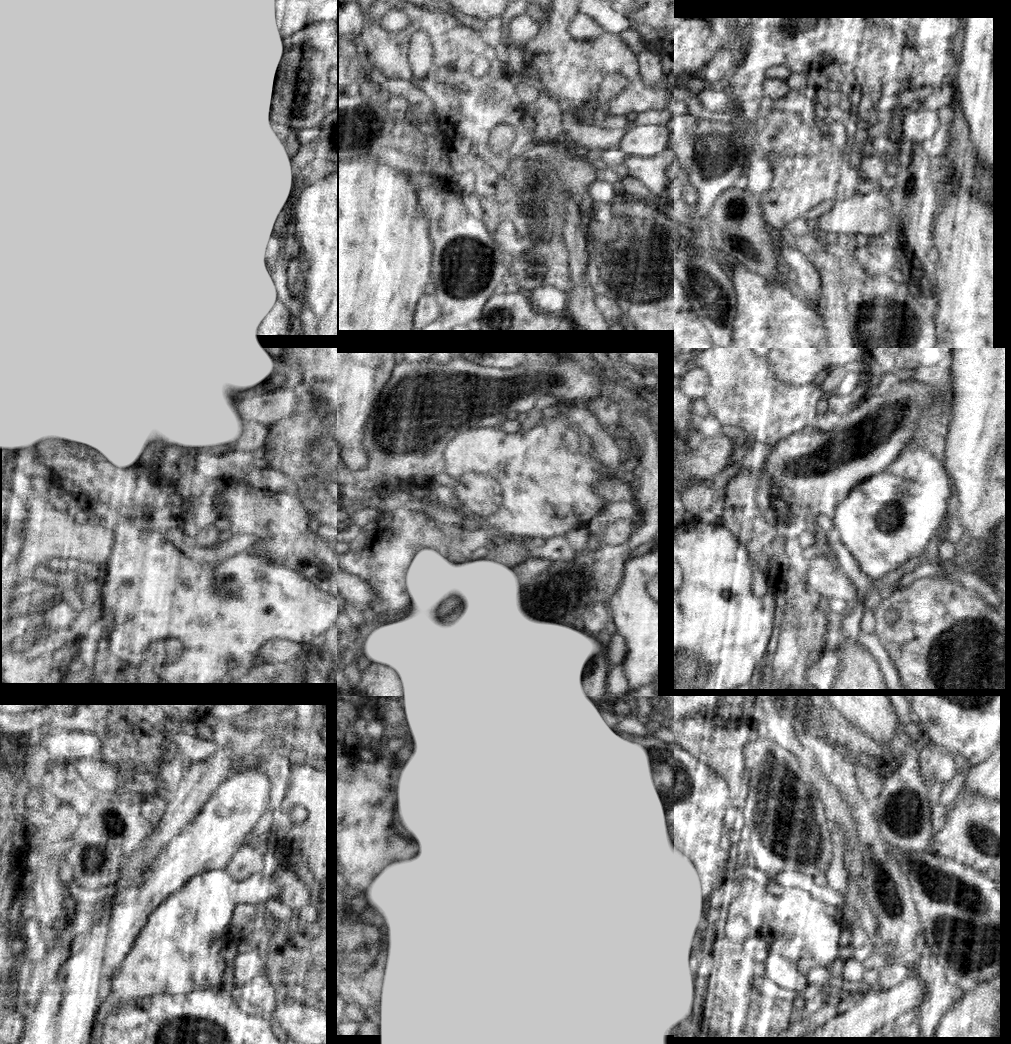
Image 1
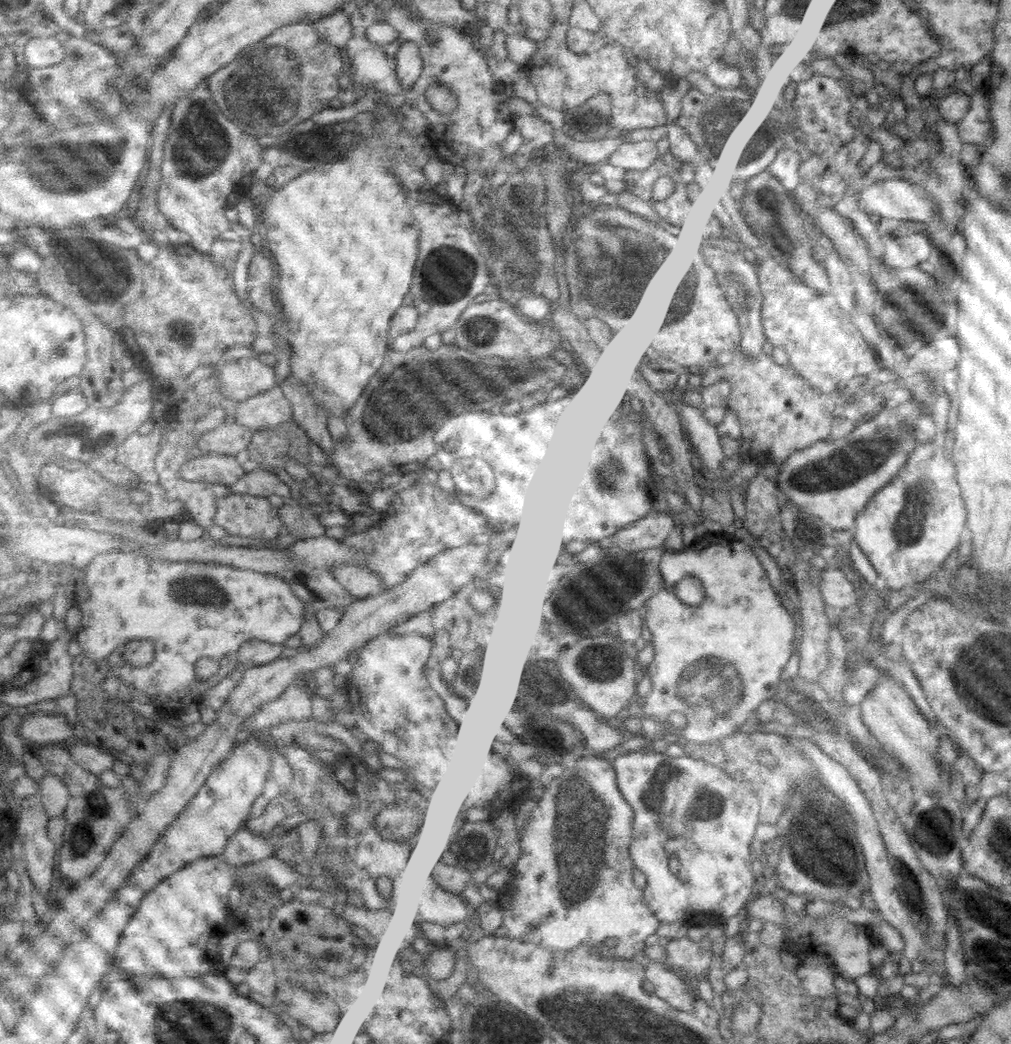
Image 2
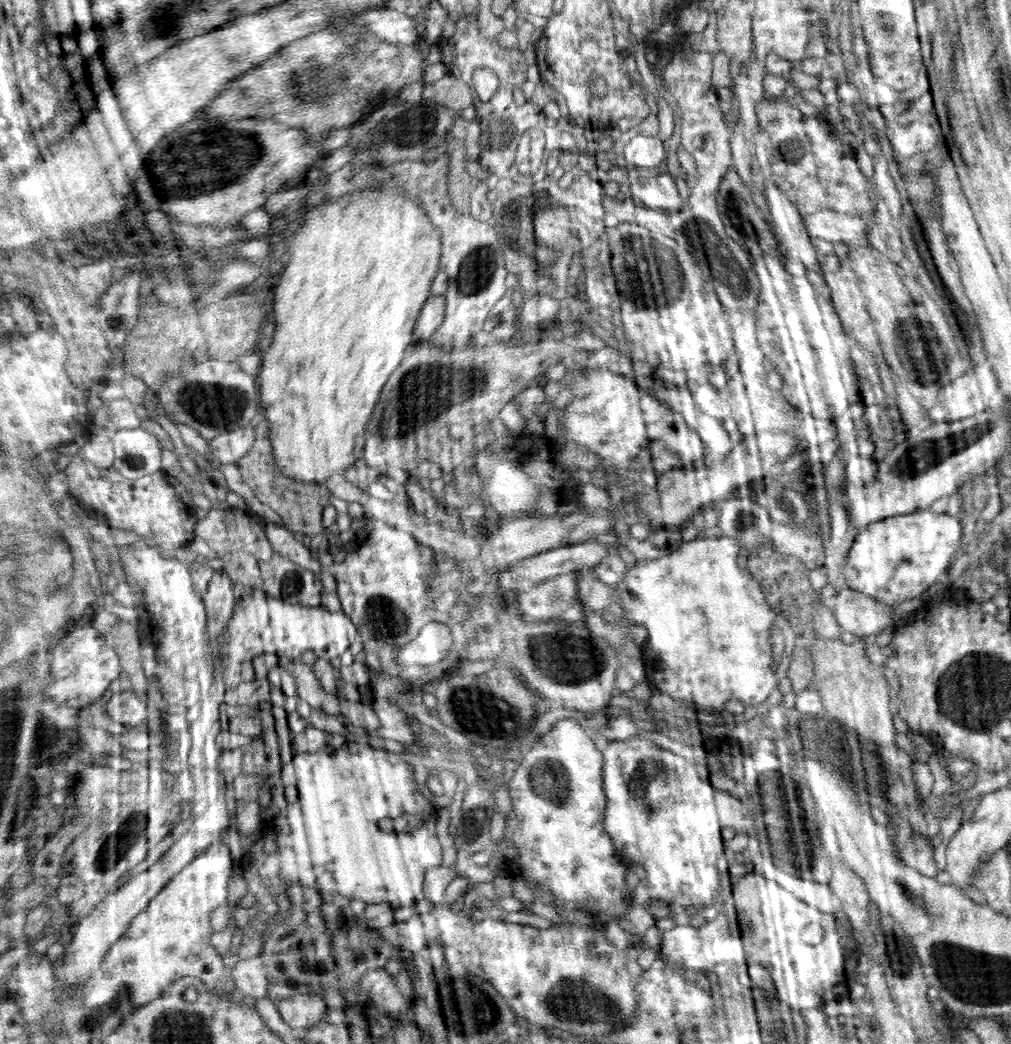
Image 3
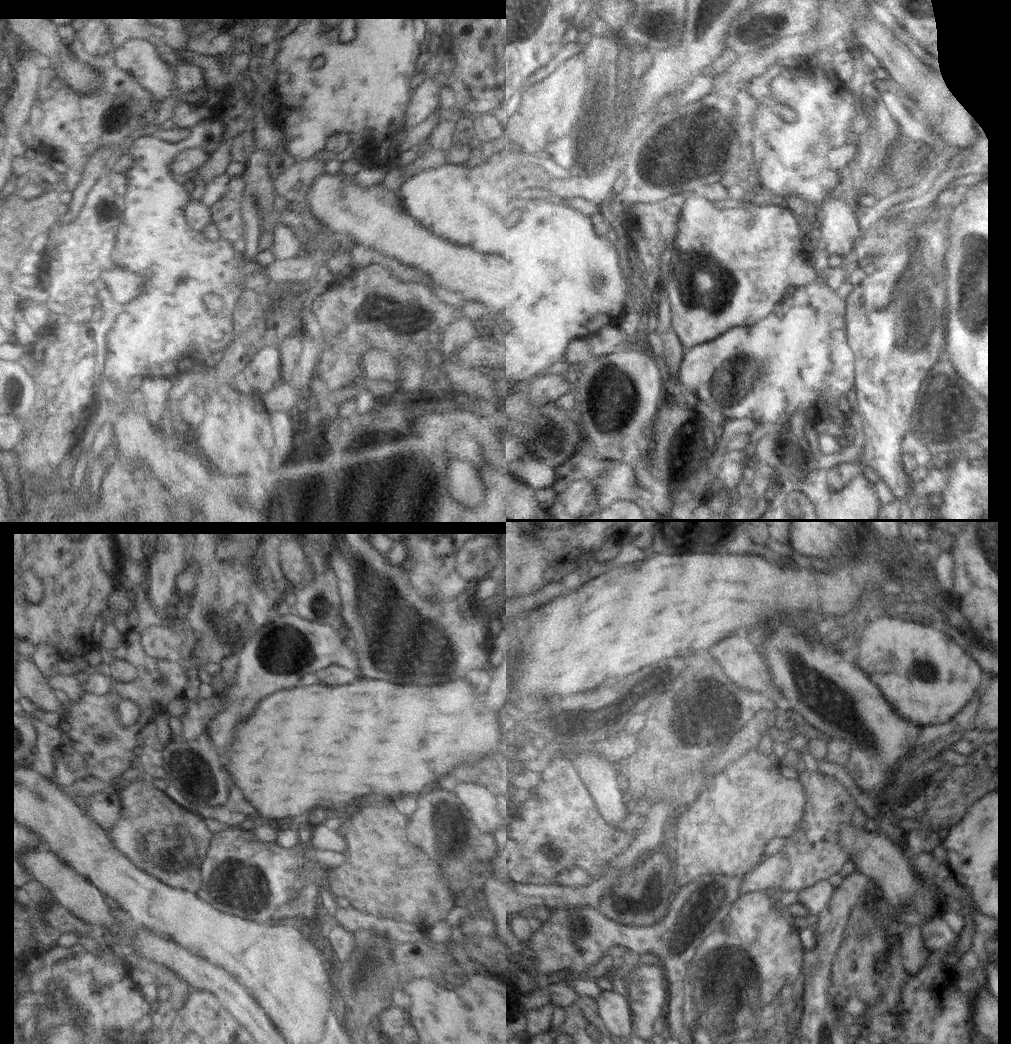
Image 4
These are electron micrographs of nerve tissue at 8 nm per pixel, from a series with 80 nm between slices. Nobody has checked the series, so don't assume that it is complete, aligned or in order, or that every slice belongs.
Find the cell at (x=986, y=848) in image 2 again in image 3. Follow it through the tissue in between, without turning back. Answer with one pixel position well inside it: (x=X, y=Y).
(x=994, y=878)

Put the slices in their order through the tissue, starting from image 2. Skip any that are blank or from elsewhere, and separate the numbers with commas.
2, 1, 4, 3

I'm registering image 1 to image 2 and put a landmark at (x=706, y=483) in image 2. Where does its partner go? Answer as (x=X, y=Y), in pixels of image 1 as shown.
(x=686, y=470)

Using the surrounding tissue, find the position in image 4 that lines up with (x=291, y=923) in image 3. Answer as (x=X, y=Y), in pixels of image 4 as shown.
(x=458, y=92)

